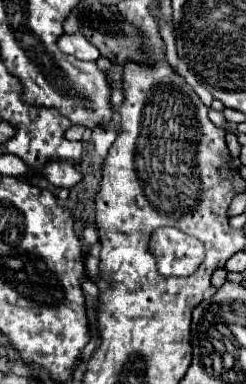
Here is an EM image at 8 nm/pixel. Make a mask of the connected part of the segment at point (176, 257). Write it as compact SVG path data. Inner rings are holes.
M158 228L150 236L150 254L164 276L186 278L204 260L204 244L174 228Z

